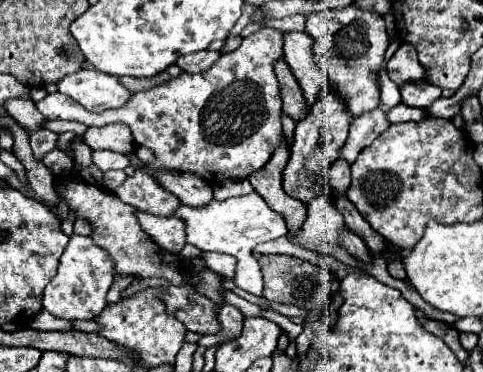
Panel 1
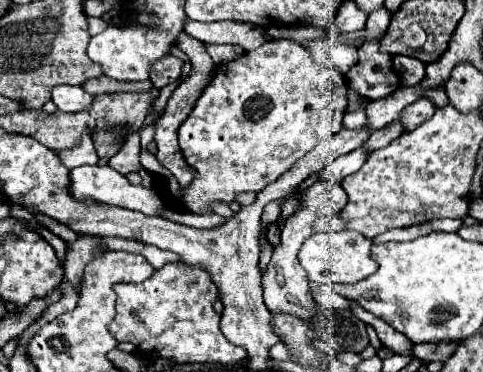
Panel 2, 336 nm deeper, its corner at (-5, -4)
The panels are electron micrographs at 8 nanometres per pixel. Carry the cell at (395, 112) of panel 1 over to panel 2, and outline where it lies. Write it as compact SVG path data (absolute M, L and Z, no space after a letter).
M360 146L354 152L348 152L348 154L336 158L330 166L326 166L326 170L322 170L322 178L342 182L348 174L358 172L362 168L362 164L368 160L368 154L370 154L370 150L366 146Z

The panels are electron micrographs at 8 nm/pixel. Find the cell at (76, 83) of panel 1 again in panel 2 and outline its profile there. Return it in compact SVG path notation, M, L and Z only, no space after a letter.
M62 84L52 90L52 102L58 106L58 110L72 114L72 112L82 112L90 108L94 102L94 96L88 94L82 86Z

